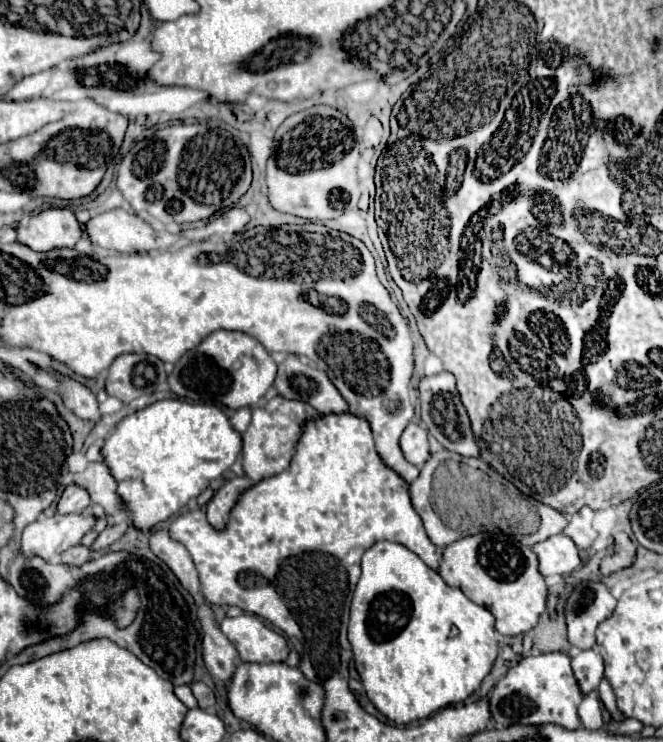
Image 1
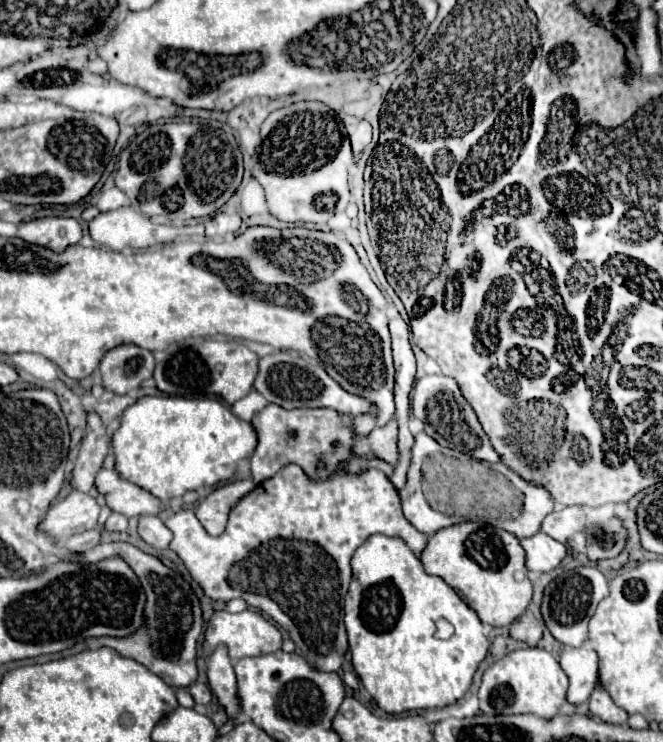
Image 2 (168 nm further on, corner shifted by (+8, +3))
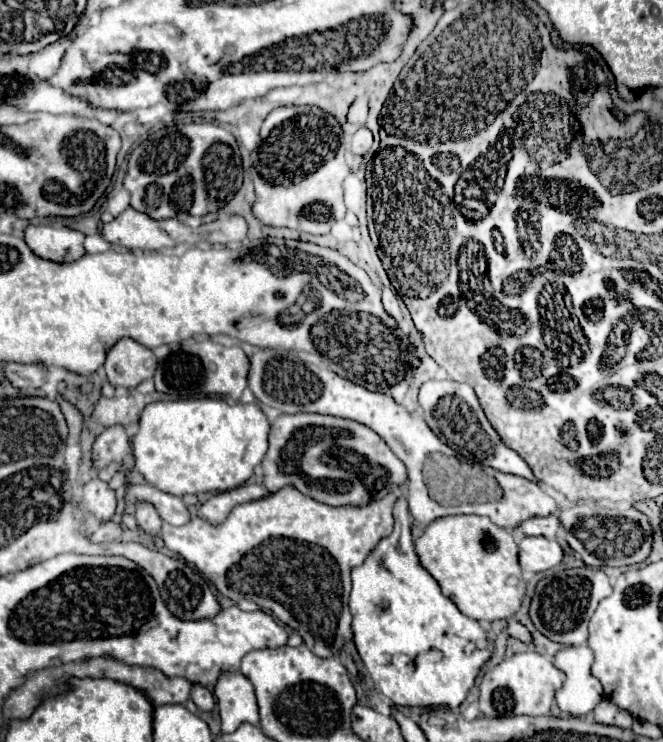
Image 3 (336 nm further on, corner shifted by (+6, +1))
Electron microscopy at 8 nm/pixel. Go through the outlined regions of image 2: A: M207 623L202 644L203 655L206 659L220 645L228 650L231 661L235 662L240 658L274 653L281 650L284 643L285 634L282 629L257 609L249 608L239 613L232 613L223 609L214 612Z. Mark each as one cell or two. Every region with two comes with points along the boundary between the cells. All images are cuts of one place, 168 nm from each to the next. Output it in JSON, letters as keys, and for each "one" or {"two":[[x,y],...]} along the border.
{"A":"one"}

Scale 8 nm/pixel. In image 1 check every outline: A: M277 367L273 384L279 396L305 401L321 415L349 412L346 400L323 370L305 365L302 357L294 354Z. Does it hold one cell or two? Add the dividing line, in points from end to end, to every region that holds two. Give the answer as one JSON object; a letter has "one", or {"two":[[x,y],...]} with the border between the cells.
{"A":"one"}

